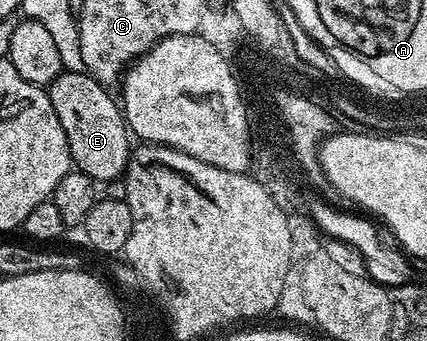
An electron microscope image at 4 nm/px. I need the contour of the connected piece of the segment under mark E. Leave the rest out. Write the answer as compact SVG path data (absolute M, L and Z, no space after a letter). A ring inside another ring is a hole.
M61 72L54 82L46 88L50 102L54 106L54 114L58 114L58 122L62 122L62 130L66 130L66 142L70 146L72 163L79 171L84 172L94 182L100 180L119 181L123 177L124 170L128 166L130 155L130 133L127 124L124 123L124 113L121 105L111 96L105 85L97 84L93 76L87 72Z

